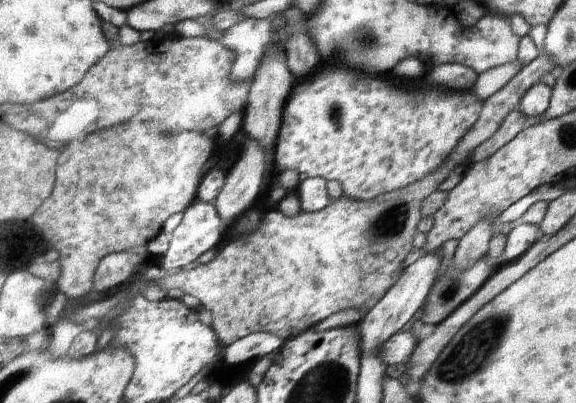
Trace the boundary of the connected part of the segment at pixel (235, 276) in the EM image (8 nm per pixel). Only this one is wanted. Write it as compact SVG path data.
M543 51L526 67L520 68L500 91L483 101L485 105L482 106L482 113L474 125L474 131L470 131L470 135L462 139L462 147L454 151L454 159L450 159L450 163L446 163L428 178L410 183L400 190L382 194L370 201L355 200L342 195L338 199L332 199L320 211L302 211L296 217L283 215L279 209L270 209L266 213L265 221L254 231L254 235L229 241L208 263L198 264L188 271L171 272L164 278L162 285L167 290L180 289L182 293L196 297L201 307L212 314L211 326L217 331L217 336L222 339L224 346L229 346L237 339L254 332L270 333L284 341L296 338L334 313L350 308L364 309L367 312L385 297L390 287L401 277L402 261L412 251L412 237L416 235L416 225L421 223L422 202L438 190L438 185L458 167L456 163L468 165L474 149L492 138L505 121L506 115L517 109L533 85L548 81L548 73L555 73L557 68L556 59Z

